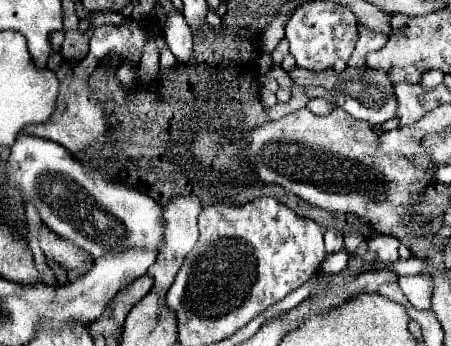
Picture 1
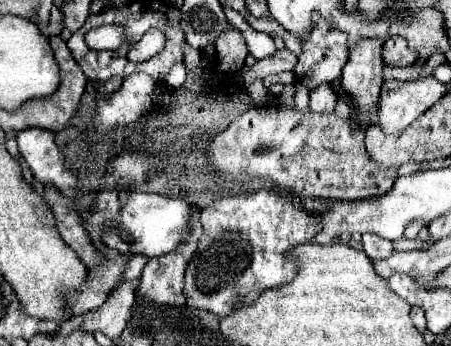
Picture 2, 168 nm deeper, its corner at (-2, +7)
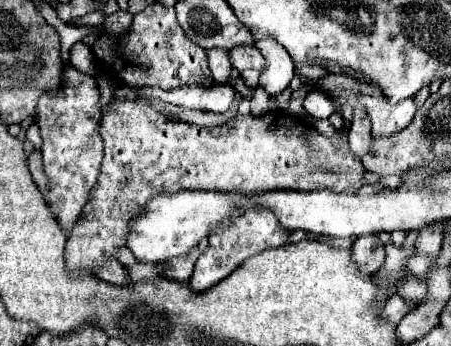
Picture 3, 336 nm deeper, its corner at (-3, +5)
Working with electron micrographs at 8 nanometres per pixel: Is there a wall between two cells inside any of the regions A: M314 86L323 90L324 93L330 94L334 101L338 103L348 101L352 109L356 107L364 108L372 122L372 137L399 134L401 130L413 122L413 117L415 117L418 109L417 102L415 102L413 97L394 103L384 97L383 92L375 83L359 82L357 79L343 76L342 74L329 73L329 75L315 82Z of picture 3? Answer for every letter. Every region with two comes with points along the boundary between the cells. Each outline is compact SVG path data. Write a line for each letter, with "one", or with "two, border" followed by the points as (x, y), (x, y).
A: one

